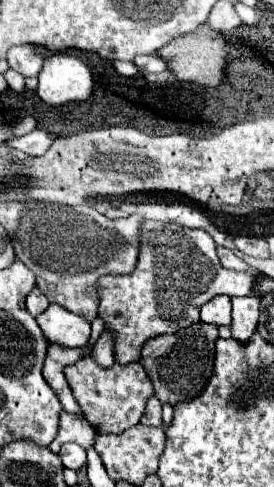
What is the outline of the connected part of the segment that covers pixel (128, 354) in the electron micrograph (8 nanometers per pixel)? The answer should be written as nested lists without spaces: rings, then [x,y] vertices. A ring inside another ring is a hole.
[[[144,220],[136,268],[130,274],[98,278],[98,316],[104,320],[104,330],[114,336],[116,362],[124,366],[140,360],[140,350],[150,338],[176,334],[198,322],[202,304],[214,296],[248,296],[252,286],[254,276],[250,272],[220,266],[216,244],[208,232]]]

